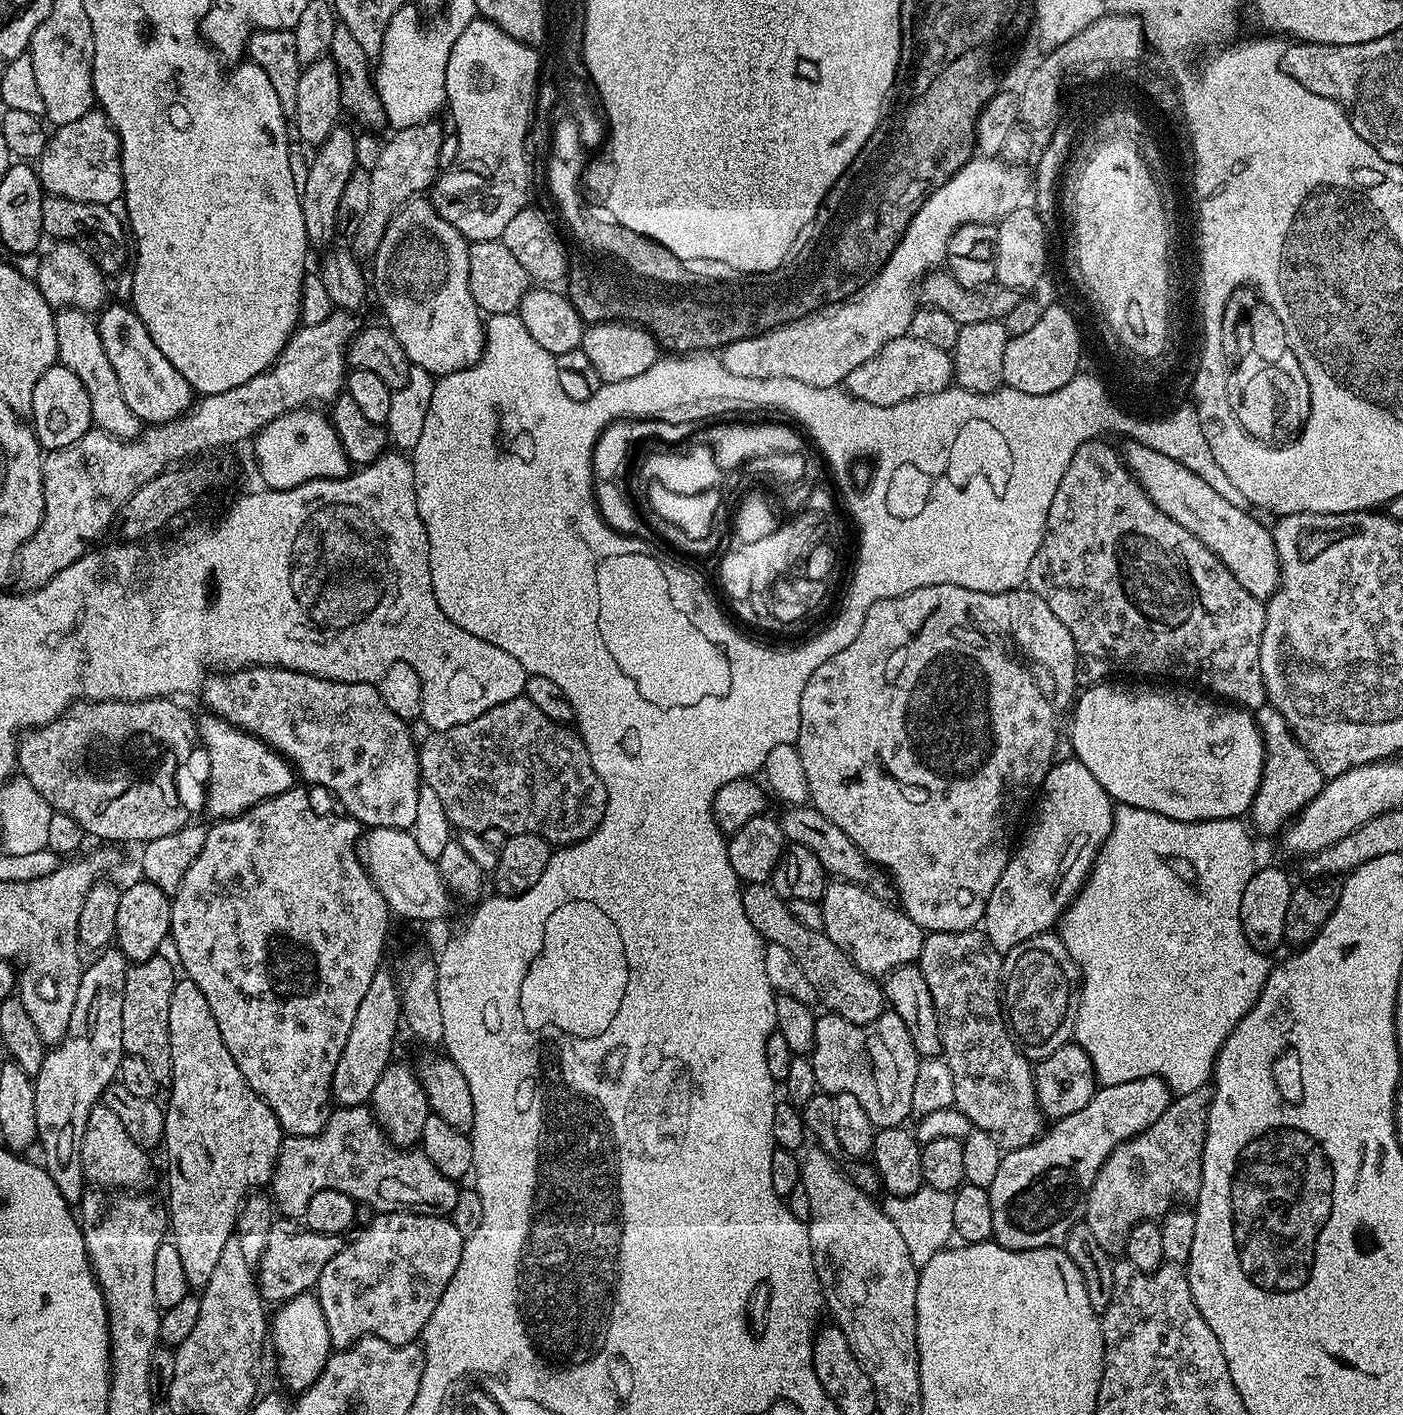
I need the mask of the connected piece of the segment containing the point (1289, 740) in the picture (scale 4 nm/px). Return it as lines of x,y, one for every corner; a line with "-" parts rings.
1264,703
1255,709
1254,715
1264,743
1264,769
1250,809
1251,827
1257,833
1272,836
1275,832
1276,835
1283,833
1296,815
1324,789
1326,777
1273,704

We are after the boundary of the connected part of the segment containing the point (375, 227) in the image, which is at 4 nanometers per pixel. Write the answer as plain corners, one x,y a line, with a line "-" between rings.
435,119
424,124
401,128
393,131
388,141
383,141
380,153
376,156
370,171
370,206
368,213
359,217
360,229
352,236
350,251
361,262
371,261
382,242
382,234
392,220
392,215
413,196
424,194
431,189
438,173
441,171
438,162
438,150
442,150
442,138
445,129
436,125

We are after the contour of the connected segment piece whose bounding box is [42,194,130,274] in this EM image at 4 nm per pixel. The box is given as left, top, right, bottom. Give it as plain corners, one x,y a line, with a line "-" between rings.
45,195
42,202
42,226
45,237
53,241
75,241
95,261
105,274
116,274
121,271
124,259
129,259
130,252
124,246
126,226
121,217
112,213
113,209
106,204
91,204
77,200
63,200
61,196

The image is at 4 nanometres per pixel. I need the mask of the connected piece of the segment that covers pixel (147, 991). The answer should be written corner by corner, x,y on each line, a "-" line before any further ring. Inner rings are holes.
160,955
149,960
133,963
126,974
126,990
122,992
122,1042
124,1051
129,1056
140,1056
146,1067
152,1071
157,1085
168,1086
172,1082
172,1059
170,1058
170,994
178,979
177,969
166,962

